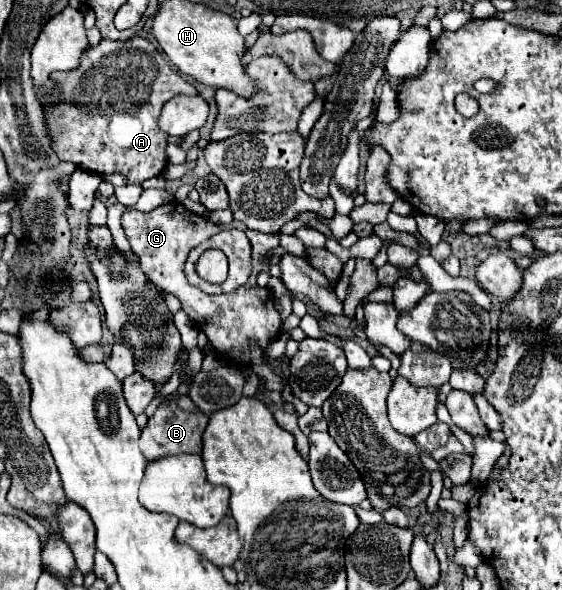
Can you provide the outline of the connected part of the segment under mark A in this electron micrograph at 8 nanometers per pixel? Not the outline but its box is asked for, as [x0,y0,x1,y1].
[45,36,197,184]

